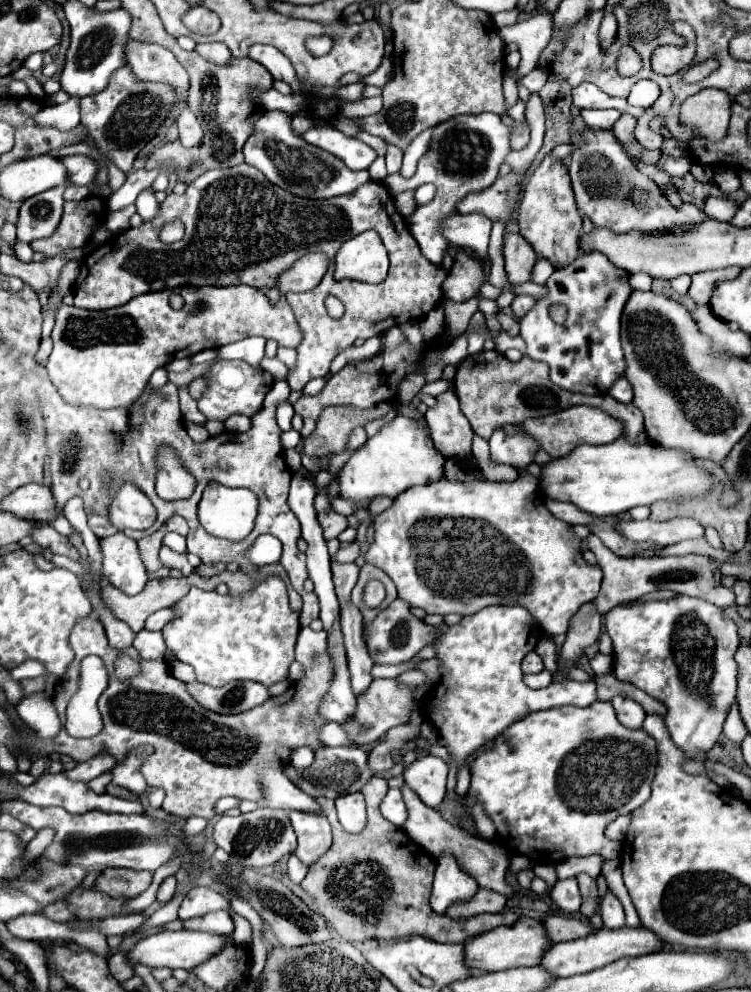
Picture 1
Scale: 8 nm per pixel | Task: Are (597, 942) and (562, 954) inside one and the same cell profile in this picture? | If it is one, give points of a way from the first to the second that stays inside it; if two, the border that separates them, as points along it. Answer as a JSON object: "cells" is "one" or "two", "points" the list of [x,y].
{"cells":"one","points":[[579,947]]}

